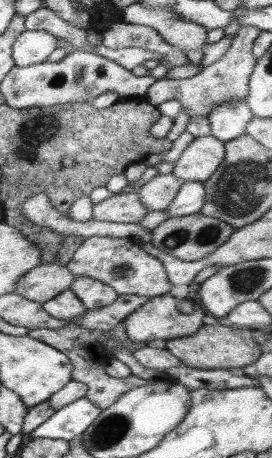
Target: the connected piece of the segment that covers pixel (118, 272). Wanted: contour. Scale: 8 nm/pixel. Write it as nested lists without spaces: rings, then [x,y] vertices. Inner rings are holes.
[[[86,238],[66,264],[74,276],[85,276],[111,286],[118,294],[156,297],[167,294],[172,287],[164,265],[128,238]]]

